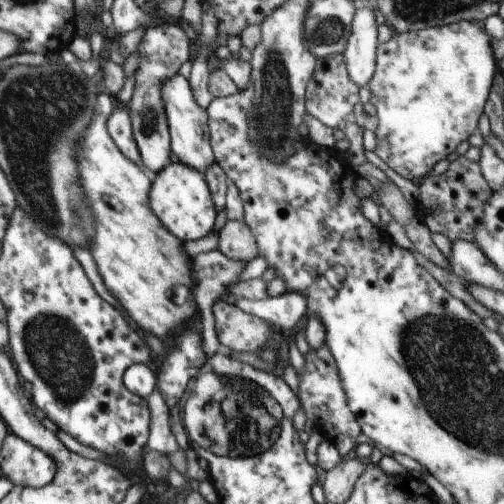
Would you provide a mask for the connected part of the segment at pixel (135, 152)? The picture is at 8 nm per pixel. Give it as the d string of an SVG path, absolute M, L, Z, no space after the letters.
M120 105L109 117L108 130L110 137L116 142L117 148L124 156L140 169L144 169L141 152L138 149L136 138L133 136L132 118L129 116L126 105Z

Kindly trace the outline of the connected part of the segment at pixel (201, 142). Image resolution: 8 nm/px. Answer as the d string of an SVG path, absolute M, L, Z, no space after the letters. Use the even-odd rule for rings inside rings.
M174 76L163 85L162 96L166 104L169 124L169 136L172 138L170 149L178 157L179 163L202 174L208 171L208 166L215 162L210 145L207 110L203 110L195 102L189 80L184 76Z

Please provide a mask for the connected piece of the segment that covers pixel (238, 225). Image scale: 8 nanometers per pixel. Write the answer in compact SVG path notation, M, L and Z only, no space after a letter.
M228 221L218 233L217 249L227 258L246 263L257 257L257 241L244 221Z

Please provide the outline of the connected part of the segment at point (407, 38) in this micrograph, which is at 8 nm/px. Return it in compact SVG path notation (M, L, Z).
M461 21L395 33L390 41L379 44L375 74L368 84L372 93L369 102L380 121L373 132L376 135L374 152L405 180L416 183L424 180L438 162L456 151L463 141L468 141L478 128L496 71L490 42L491 37L484 34L474 21Z

